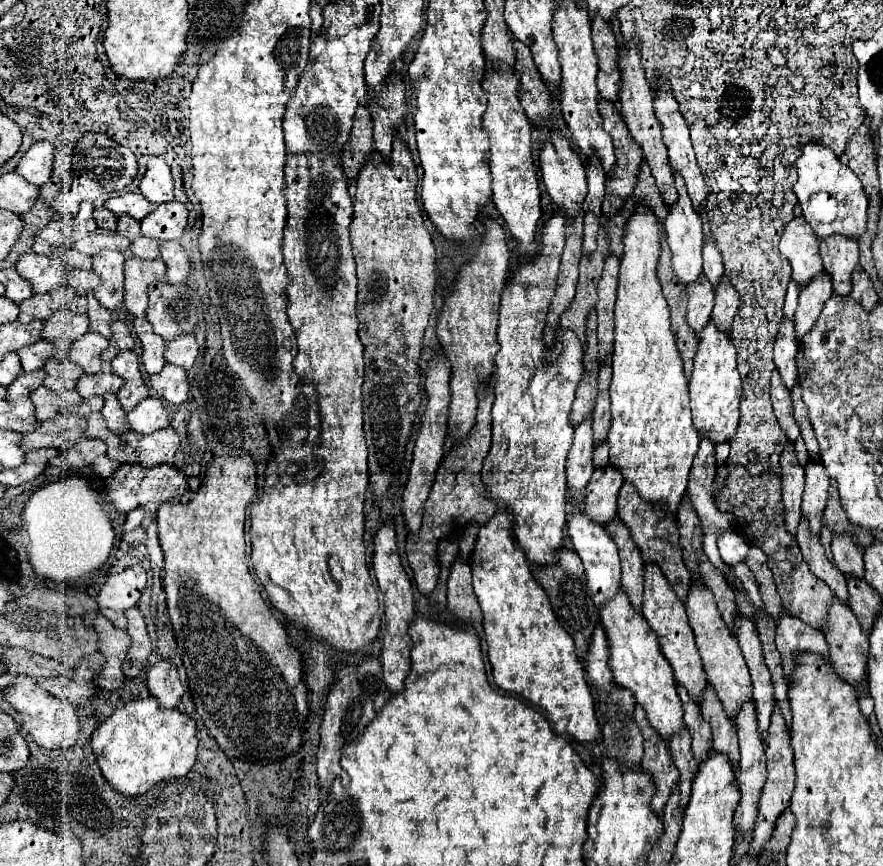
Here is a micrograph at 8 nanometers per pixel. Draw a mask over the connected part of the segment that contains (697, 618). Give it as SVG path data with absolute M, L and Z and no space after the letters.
M694 580L690 584L688 598L686 598L686 612L688 612L688 620L690 620L690 626L692 626L694 636L696 636L696 646L698 646L698 652L700 652L708 682L714 686L714 690L716 690L718 698L722 700L724 710L728 712L728 716L736 718L738 708L746 700L752 698L750 674L748 674L748 666L744 662L742 650L738 646L738 640L726 628L726 624L724 624L724 620L722 620L722 616L720 616L720 612L716 608L712 592L706 590L700 580Z

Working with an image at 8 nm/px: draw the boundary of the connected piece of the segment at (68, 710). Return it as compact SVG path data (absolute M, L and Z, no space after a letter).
M16 678L14 686L4 690L6 700L20 712L22 716L22 726L28 730L28 734L32 736L32 740L42 746L42 748L50 748L50 750L68 750L76 744L78 734L80 734L80 720L76 710L68 704L58 700L56 696L52 696L50 692L42 690L34 678Z

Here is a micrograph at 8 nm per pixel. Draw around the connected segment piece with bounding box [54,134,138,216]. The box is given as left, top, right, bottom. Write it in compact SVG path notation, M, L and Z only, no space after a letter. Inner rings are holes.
M86 134L80 140L80 154L74 156L72 164L74 164L72 190L70 192L60 192L54 200L56 210L64 216L76 216L80 204L86 202L86 200L94 202L98 198L104 198L108 194L124 190L138 174L138 162L136 162L136 156L132 154L132 150L120 146L114 140L110 144L106 144L104 134ZM106 162L108 162L108 170L106 170Z

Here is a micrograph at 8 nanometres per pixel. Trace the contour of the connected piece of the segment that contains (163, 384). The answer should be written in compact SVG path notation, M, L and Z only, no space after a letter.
M166 364L162 372L150 376L150 386L168 402L182 404L188 400L186 370L174 364Z

